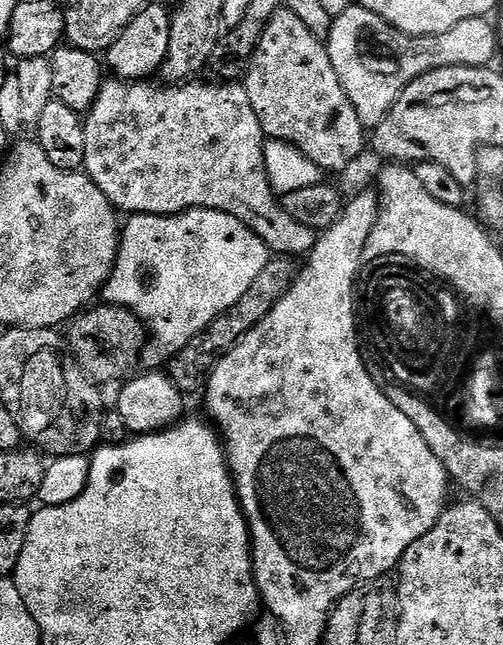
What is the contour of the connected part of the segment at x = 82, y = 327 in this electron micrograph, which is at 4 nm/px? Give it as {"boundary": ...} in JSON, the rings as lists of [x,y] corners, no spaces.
{"boundary":[[[107,302],[101,303],[101,308],[89,307],[87,310],[81,311],[78,318],[71,321],[70,327],[66,332],[66,344],[72,347],[71,359],[85,373],[92,374],[95,370],[104,380],[116,380],[128,367],[132,364],[132,359],[137,359],[138,354],[143,353],[146,343],[146,330],[133,313],[126,308],[117,308],[115,304]]]}

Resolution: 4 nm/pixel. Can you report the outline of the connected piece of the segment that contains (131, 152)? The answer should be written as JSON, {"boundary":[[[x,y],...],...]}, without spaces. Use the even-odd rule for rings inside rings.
{"boundary":[[[105,79],[96,92],[92,108],[83,117],[83,171],[121,213],[177,216],[191,208],[213,208],[238,218],[267,246],[269,253],[280,258],[307,257],[317,242],[317,229],[294,222],[274,195],[271,179],[267,175],[260,176],[266,137],[243,83],[196,83],[155,88],[152,82]]]}

